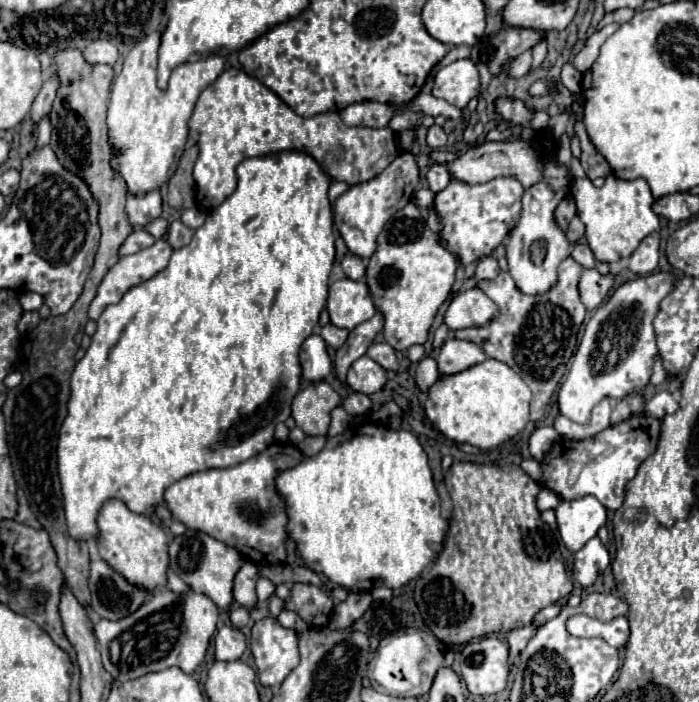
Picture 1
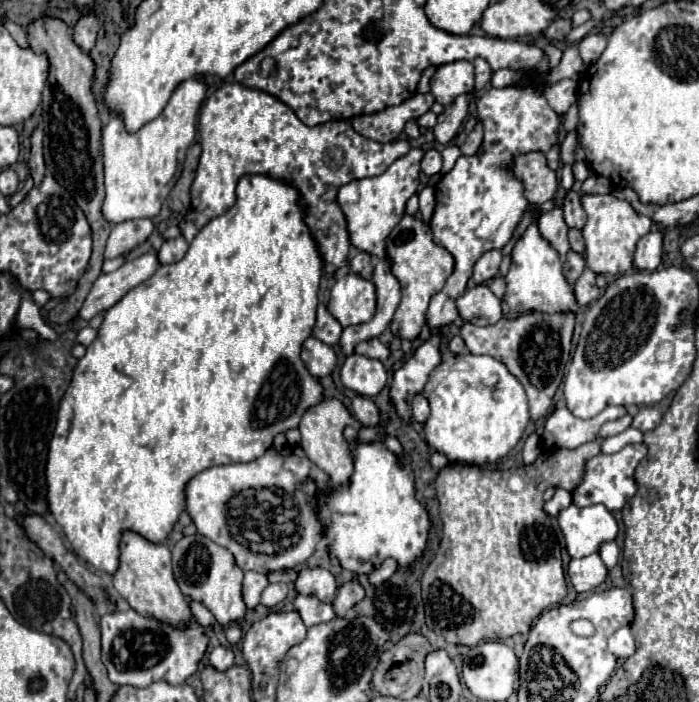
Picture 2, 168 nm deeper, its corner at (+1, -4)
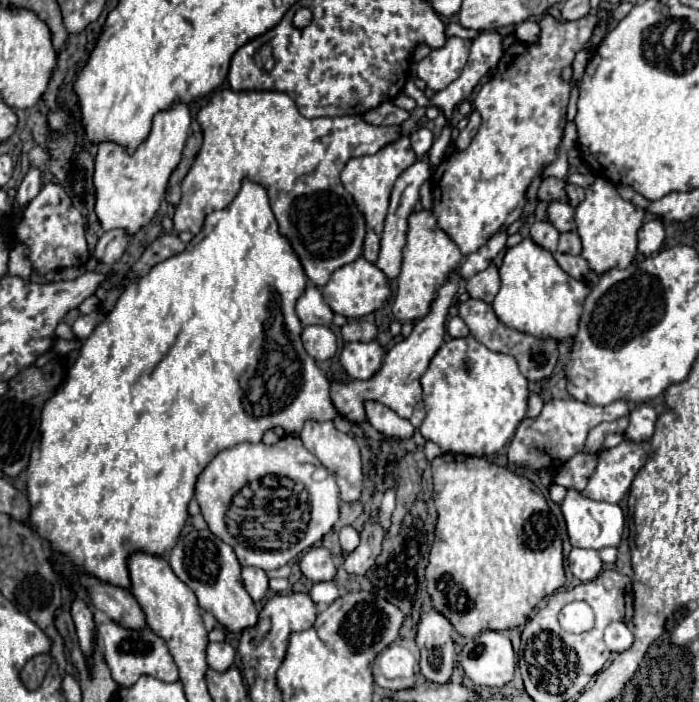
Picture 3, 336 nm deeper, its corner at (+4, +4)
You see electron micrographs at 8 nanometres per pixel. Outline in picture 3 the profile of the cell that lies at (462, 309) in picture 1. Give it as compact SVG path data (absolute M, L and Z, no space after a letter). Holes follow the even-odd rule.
M490 266L484 272L478 272L470 280L466 280L466 292L470 294L470 298L476 298L476 300L482 300L488 304L494 302L494 296L498 294L498 290L500 290L500 276L494 266Z

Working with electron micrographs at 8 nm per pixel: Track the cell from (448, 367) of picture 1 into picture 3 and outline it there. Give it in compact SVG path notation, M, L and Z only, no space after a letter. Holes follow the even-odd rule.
M452 318L450 322L448 322L448 334L452 336L452 338L462 338L462 336L468 336L468 326L464 324L464 320L462 318Z

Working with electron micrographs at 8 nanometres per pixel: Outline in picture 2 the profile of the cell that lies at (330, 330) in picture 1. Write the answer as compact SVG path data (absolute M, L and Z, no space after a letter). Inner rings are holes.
M325 304L317 306L317 322L313 326L313 336L327 342L327 344L337 344L339 342L339 334L343 332L341 324L327 312Z

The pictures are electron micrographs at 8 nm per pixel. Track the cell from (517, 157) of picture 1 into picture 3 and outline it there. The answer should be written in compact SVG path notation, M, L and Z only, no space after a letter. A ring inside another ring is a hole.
M544 178L540 188L538 188L538 200L544 200L544 202L562 200L564 198L564 186L566 186L566 182L560 178Z

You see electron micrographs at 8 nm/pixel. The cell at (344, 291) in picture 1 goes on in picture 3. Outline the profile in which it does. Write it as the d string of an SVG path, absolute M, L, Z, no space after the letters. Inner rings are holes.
M360 256L356 262L336 270L336 274L332 274L328 284L322 288L322 294L336 314L342 314L346 318L362 318L380 310L386 304L386 300L390 298L390 284L374 264L366 262Z

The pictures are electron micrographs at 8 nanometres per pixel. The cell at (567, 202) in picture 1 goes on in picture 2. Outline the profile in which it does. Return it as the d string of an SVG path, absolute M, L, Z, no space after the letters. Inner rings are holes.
M553 208L547 214L541 214L537 218L537 228L541 232L541 236L561 254L565 256L569 252L569 240L567 240L567 224L563 220L563 210L561 208Z

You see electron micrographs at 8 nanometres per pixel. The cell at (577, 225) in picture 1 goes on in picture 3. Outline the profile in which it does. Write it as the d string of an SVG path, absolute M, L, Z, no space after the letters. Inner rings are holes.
M566 184L566 198L568 198L568 204L572 208L576 208L584 200L584 188L574 186L574 184Z

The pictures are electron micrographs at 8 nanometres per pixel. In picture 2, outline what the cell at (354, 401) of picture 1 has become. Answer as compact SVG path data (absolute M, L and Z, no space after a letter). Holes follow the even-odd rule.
M355 396L353 402L351 402L351 410L353 410L355 418L357 418L363 426L379 426L379 422L381 422L379 408L373 404L371 398Z

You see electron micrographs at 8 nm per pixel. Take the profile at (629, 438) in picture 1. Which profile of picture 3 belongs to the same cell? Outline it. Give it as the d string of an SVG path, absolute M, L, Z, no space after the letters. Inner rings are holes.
M622 440L616 448L600 450L596 470L580 494L592 500L620 502L646 460L644 446L634 440Z

